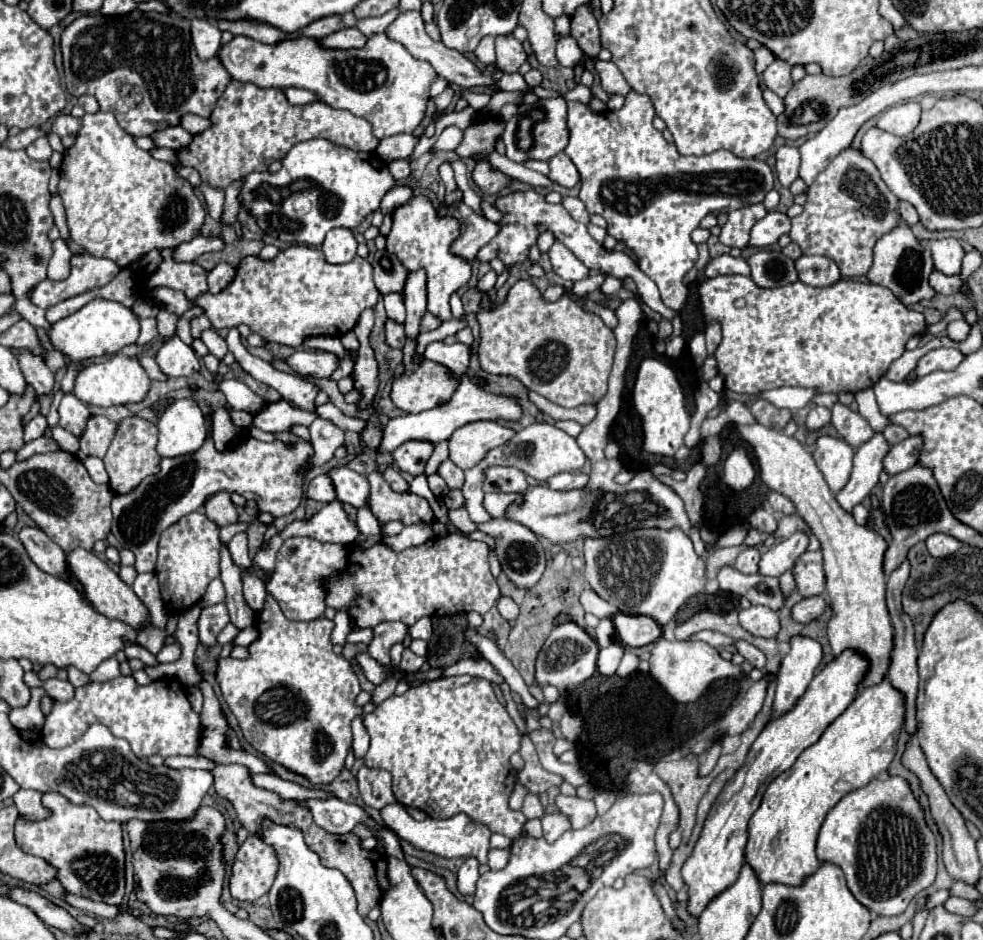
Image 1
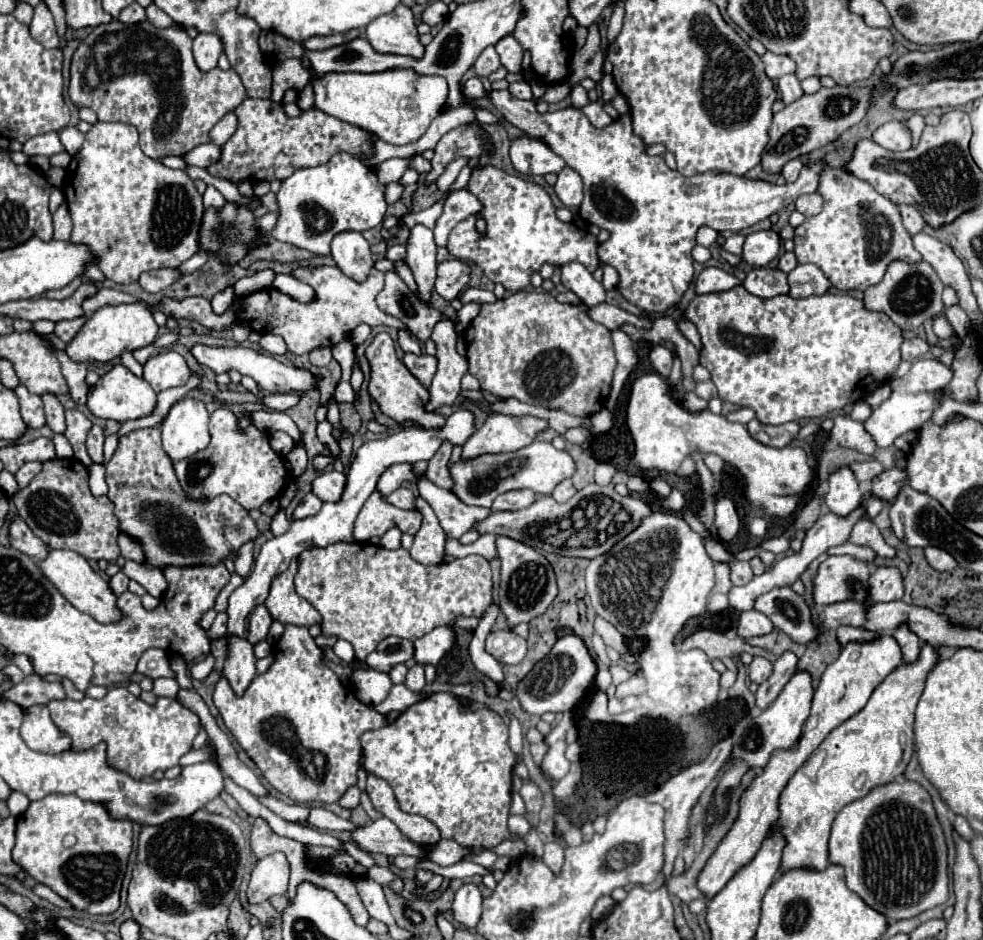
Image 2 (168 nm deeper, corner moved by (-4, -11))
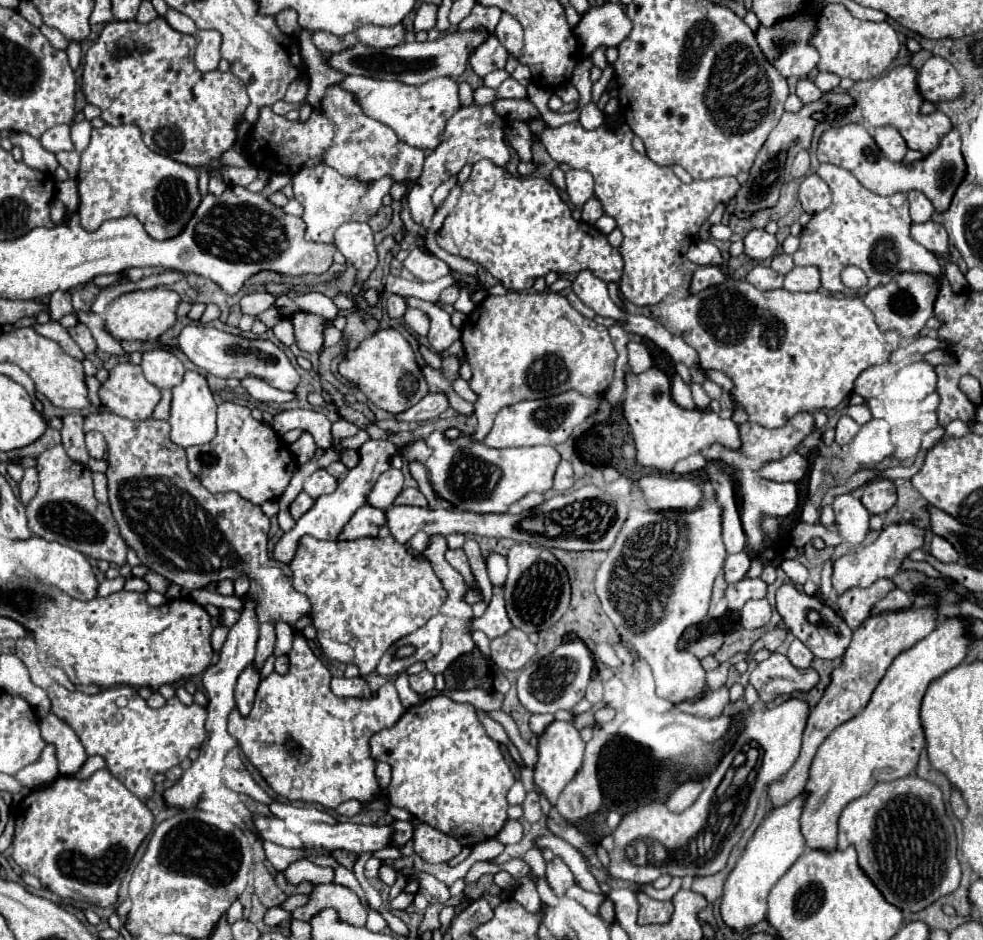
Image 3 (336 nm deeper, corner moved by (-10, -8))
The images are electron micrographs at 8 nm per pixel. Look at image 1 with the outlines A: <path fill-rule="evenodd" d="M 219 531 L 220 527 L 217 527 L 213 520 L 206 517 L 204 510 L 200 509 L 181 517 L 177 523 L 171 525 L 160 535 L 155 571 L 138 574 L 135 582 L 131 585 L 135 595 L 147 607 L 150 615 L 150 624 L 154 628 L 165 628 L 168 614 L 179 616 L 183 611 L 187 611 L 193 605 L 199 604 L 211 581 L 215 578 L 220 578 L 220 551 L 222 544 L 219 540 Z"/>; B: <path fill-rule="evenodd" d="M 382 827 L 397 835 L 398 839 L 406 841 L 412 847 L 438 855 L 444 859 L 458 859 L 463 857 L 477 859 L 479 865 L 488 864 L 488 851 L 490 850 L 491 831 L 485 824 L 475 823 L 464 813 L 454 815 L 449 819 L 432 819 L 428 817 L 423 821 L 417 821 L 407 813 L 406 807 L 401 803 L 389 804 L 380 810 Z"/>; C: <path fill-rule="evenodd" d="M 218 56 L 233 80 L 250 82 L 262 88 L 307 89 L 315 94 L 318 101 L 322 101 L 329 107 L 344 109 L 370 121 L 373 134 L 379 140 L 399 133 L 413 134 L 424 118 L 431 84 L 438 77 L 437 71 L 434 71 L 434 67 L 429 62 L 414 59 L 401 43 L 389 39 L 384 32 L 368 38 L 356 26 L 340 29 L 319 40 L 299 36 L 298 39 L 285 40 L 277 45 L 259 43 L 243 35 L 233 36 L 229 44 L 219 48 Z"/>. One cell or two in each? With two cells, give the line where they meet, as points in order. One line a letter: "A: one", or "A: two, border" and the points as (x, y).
A: two, border (154, 571), (154, 576), (159, 585), (161, 600), (168, 613)
B: one
C: two, border (368, 38), (366, 43), (360, 48), (348, 49), (326, 48), (318, 40)

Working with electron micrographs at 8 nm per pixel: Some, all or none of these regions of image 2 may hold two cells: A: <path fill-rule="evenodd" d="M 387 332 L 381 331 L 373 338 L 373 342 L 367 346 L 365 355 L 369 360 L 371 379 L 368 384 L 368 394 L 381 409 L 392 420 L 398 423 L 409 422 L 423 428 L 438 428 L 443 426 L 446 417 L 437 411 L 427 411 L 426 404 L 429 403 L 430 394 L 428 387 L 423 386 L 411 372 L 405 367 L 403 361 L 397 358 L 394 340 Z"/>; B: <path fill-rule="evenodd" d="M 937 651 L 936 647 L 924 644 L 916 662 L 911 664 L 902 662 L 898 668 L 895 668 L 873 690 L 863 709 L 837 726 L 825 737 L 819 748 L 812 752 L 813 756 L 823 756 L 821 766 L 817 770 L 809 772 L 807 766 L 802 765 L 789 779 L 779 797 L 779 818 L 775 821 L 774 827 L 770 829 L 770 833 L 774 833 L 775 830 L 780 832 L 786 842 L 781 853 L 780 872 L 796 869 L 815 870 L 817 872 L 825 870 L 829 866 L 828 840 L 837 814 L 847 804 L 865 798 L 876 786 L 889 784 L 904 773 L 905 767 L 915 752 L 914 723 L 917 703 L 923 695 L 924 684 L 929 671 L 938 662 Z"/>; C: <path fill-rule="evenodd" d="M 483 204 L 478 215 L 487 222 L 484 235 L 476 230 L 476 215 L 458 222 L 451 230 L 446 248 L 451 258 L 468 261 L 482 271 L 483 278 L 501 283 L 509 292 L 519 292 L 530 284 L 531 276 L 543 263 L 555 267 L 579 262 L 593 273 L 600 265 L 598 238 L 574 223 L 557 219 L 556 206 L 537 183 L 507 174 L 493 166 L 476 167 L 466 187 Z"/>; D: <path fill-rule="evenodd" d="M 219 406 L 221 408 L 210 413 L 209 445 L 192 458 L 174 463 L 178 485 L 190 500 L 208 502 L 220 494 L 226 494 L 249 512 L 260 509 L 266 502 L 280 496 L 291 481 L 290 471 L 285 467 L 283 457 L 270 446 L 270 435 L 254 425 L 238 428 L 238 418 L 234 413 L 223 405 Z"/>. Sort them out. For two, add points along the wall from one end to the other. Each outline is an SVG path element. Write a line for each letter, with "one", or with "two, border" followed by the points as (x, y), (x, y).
A: one
B: one
C: one
D: one

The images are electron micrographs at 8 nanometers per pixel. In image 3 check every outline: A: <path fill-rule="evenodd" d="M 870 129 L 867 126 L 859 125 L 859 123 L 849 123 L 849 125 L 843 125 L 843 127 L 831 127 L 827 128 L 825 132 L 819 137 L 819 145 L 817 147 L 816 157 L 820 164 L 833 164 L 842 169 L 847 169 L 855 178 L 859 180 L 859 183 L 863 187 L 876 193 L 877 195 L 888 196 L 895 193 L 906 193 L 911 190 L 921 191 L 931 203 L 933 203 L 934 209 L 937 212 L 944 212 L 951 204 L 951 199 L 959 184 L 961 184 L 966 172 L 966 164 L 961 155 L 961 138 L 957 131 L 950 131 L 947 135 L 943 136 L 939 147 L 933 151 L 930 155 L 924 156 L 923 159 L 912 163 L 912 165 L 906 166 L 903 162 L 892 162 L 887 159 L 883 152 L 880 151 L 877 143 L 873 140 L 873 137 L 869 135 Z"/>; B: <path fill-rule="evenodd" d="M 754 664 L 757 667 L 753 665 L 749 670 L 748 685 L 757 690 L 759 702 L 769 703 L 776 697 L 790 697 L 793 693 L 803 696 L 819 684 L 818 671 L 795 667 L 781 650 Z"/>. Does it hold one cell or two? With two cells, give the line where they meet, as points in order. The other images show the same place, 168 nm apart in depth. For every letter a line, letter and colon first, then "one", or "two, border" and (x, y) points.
A: one
B: one

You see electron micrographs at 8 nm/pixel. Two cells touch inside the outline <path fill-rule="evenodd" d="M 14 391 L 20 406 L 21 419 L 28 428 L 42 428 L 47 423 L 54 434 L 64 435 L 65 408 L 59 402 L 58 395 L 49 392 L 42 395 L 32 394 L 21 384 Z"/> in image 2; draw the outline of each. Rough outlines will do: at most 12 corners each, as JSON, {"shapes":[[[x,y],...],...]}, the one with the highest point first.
{"shapes":[[[21,384],[14,391],[21,419],[30,429],[42,428],[46,417],[41,395]],[[41,395],[46,423],[54,434],[64,435],[66,420],[58,395]]]}

